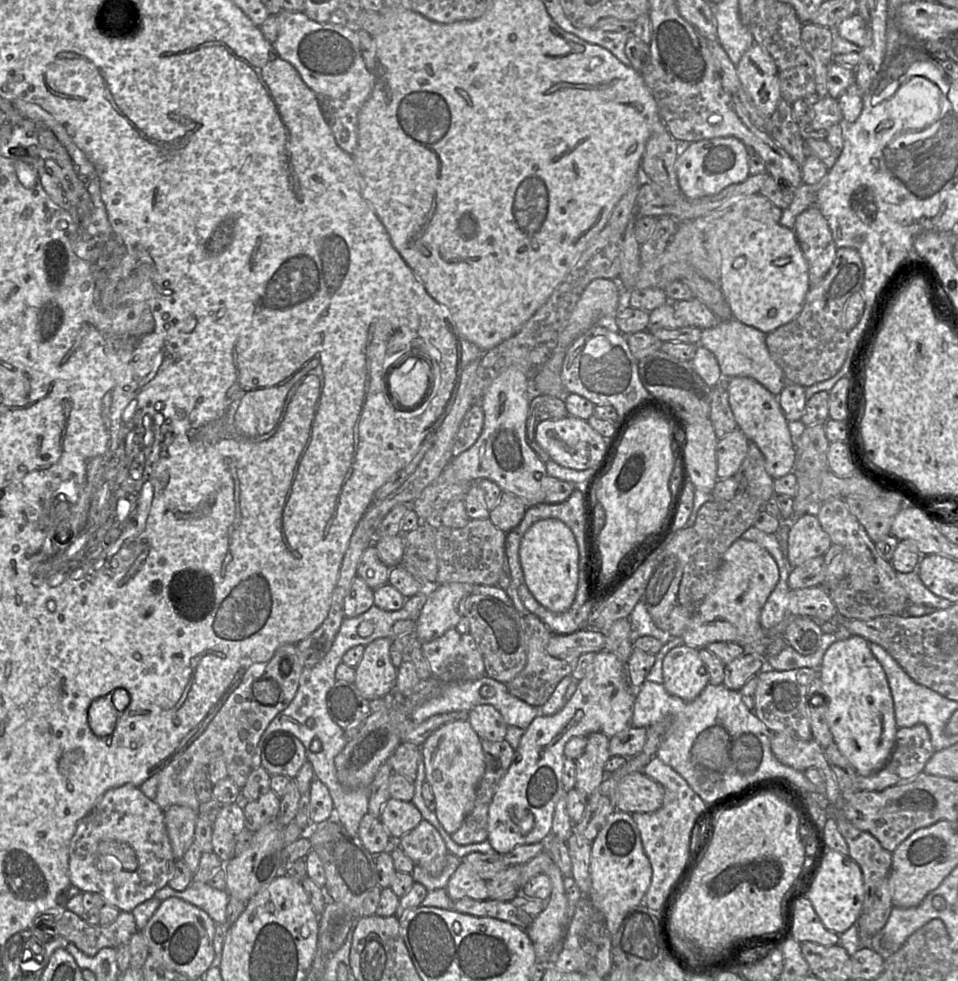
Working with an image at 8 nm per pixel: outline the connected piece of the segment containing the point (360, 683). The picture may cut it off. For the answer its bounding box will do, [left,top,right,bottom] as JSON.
[353,639,397,699]

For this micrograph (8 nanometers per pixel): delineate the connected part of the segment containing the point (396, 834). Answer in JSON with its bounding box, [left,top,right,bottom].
[378,799,423,840]

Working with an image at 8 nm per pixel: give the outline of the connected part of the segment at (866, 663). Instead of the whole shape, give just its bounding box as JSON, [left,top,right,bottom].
[818,635,898,776]

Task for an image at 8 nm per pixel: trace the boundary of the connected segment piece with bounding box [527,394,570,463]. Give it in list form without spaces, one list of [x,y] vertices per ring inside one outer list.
[[[531,394],[529,413],[527,417],[527,437],[541,457],[543,462],[552,460],[549,455],[536,443],[534,432],[536,426],[544,420],[556,420],[570,416],[566,409],[564,396],[548,396]]]

